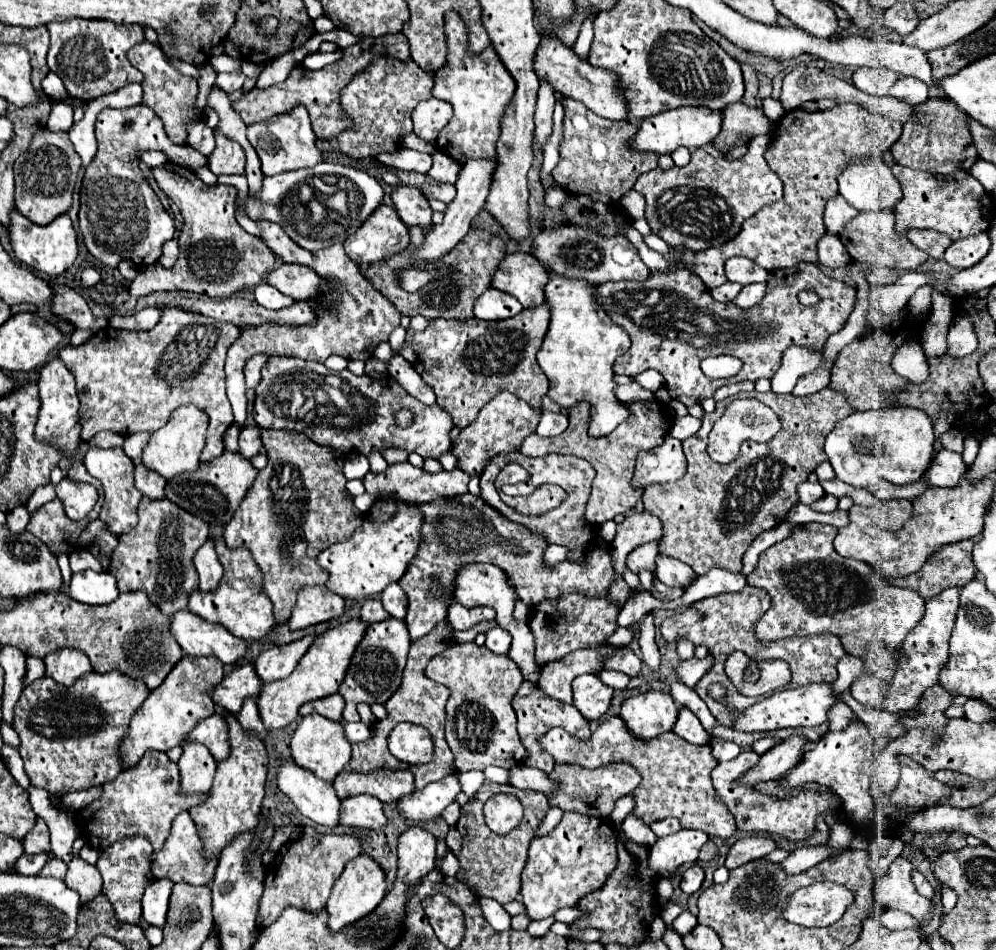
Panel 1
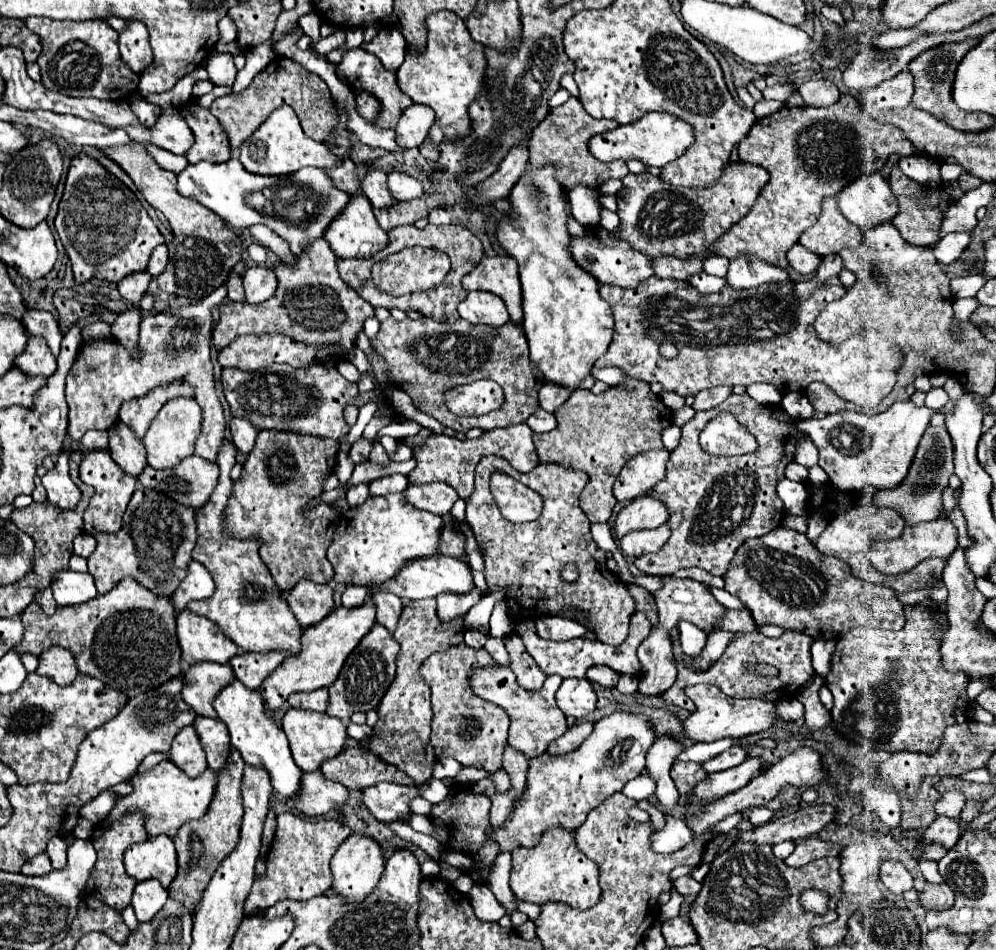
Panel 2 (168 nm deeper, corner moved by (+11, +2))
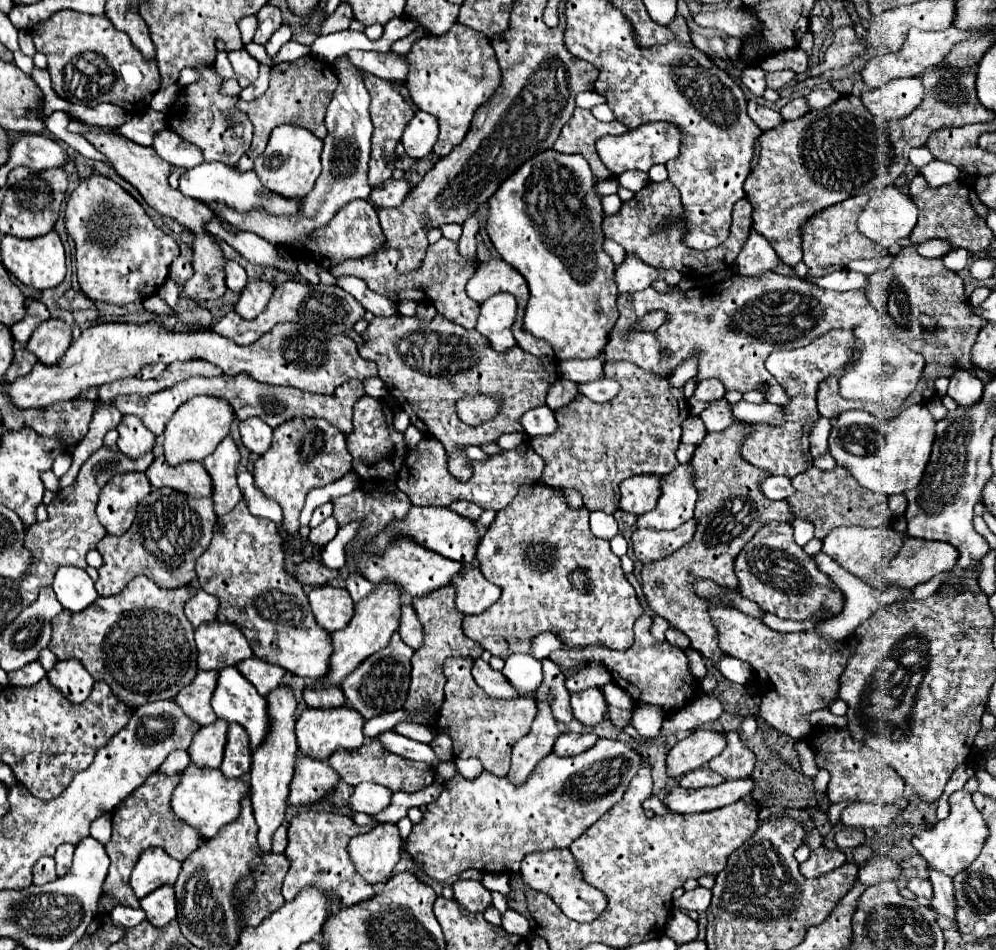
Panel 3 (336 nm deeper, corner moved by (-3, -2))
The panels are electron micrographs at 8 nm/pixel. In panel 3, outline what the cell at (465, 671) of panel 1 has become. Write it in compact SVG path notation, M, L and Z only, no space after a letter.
M449 657L443 665L447 677L445 683L445 703L437 715L437 725L453 739L453 755L459 759L477 757L483 767L497 775L505 777L511 765L511 747L515 741L525 737L531 729L531 723L537 713L533 699L515 699L515 701L497 701L487 699L483 689L471 679L471 667L475 659Z

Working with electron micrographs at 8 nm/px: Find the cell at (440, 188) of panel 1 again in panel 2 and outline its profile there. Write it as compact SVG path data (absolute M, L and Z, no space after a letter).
M399 171L389 173L387 187L389 187L395 201L417 199L417 197L423 195L423 185L417 179L413 179L413 177L405 175L405 173L399 173Z

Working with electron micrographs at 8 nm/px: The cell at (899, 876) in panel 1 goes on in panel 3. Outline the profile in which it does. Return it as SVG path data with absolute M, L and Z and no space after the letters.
M909 879L907 881L907 889L913 891L921 899L931 899L931 895L933 895L931 883L927 879Z

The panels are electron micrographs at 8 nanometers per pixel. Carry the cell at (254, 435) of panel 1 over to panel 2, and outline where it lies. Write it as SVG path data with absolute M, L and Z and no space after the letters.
M231 419L229 423L229 429L231 429L231 437L233 437L233 443L235 447L241 451L241 453L249 453L255 445L255 437L257 437L257 429L251 421L247 419Z

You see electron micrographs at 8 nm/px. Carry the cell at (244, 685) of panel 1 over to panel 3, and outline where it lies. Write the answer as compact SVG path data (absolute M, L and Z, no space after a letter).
M199 671L191 685L183 687L175 697L177 705L197 723L211 725L215 723L217 715L211 711L211 695L215 691L215 679L219 671Z

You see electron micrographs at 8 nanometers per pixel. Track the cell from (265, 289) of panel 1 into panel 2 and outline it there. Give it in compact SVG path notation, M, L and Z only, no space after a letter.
M231 273L229 279L227 279L227 297L229 297L231 301L243 301L243 297L245 297L241 277L235 275L235 273Z

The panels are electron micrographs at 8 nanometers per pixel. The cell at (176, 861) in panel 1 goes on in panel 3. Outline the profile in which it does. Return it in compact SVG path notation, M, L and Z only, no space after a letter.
M151 847L141 853L131 873L131 887L141 899L163 885L173 885L179 877L179 871L181 863L177 859L167 855L163 849Z

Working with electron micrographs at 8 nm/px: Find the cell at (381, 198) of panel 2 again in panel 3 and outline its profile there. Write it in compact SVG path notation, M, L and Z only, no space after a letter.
M365 73L365 87L371 95L371 121L373 121L373 149L371 149L371 161L369 161L369 183L373 189L381 187L387 179L391 179L391 171L393 167L393 159L395 159L395 145L401 139L401 131L409 125L409 121L413 119L413 111L411 107L405 103L405 99L391 87L389 81L379 79L371 73Z

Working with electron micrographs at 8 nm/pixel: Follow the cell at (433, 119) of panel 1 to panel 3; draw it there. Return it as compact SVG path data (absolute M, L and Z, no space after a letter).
M419 111L403 131L401 143L409 157L423 159L433 151L437 137L439 137L439 121L433 115Z

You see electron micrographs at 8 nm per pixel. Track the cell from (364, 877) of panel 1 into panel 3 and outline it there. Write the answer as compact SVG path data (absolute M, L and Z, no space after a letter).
M381 823L369 833L353 837L347 851L357 873L369 885L379 885L391 877L391 871L401 857L401 845L397 825Z

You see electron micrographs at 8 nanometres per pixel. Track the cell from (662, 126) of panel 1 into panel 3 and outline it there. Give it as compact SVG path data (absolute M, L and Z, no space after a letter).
M649 123L649 125L637 127L633 131L627 131L623 135L601 137L595 145L597 145L597 153L599 153L601 161L605 163L605 167L613 175L621 175L629 169L649 171L657 163L665 165L667 161L677 159L679 151L681 151L681 139L683 139L683 133L679 133L679 127L675 127L671 123Z

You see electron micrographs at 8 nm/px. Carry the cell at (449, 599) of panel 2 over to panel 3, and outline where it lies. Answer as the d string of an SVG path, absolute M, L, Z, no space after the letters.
M467 565L465 571L461 575L457 575L453 585L455 585L455 591L457 591L455 607L463 615L483 613L501 595L499 587L493 585L491 581L487 581L483 577L483 573L473 565Z

